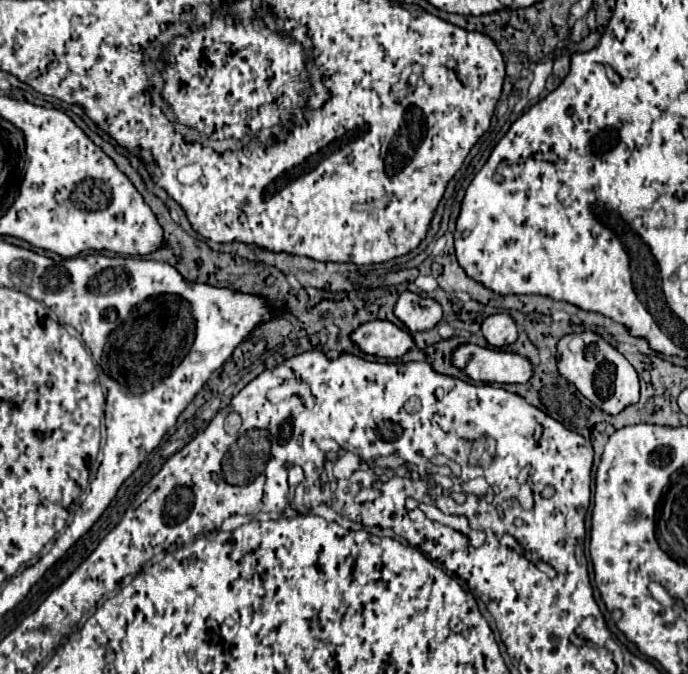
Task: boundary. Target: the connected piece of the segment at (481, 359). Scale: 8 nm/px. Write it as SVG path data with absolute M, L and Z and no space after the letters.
M464 343L450 353L450 359L452 365L472 381L526 383L532 377L532 363L526 357L502 349Z

